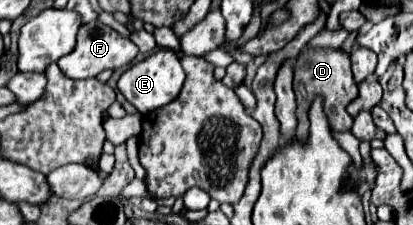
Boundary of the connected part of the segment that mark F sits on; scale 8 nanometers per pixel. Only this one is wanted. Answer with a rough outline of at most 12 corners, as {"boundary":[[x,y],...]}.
{"boundary":[[96,19],[58,59],[70,79],[130,65],[138,47]]}

